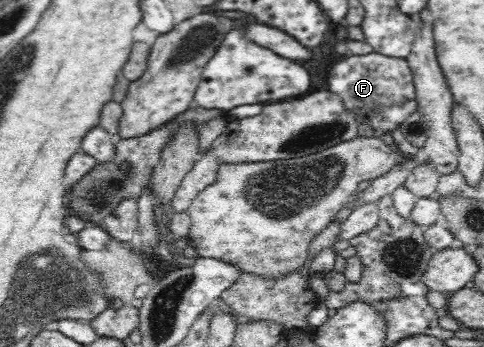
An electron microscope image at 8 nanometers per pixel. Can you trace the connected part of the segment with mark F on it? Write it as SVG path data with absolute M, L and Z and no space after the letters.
M372 52L343 58L330 69L328 89L342 99L344 108L358 120L358 125L372 127L374 137L381 138L387 133L392 135L395 129L400 129L408 116L418 111L414 77L404 57L392 59Z

